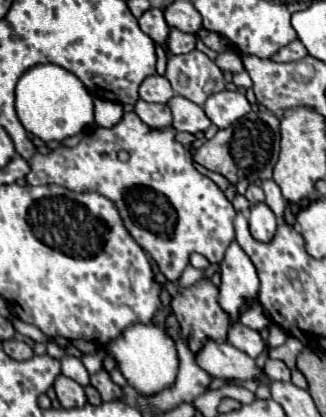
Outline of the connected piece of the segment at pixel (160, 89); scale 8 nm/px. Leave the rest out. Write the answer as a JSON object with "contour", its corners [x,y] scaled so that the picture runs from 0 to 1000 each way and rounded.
{"contour":[[[469,182],[469,187],[445,187],[445,197],[426,211],[426,230],[463,249],[512,249],[537,225],[512,187]]]}

